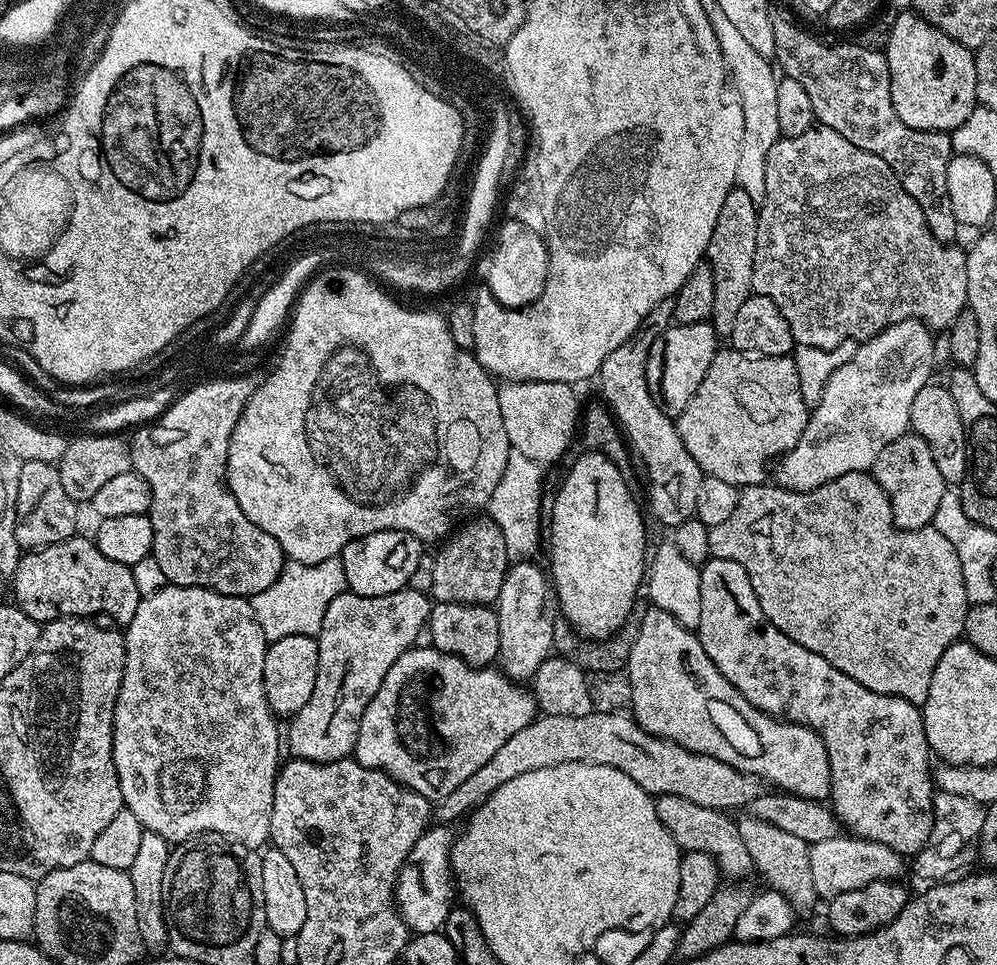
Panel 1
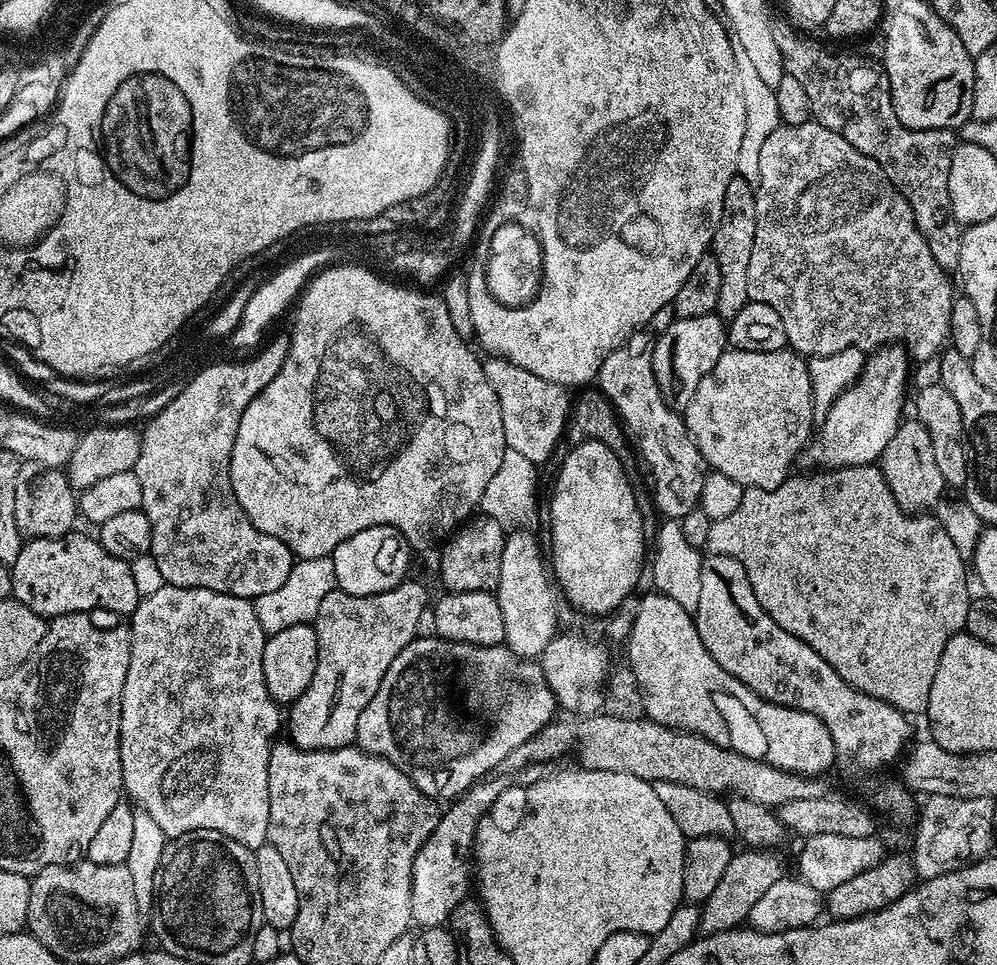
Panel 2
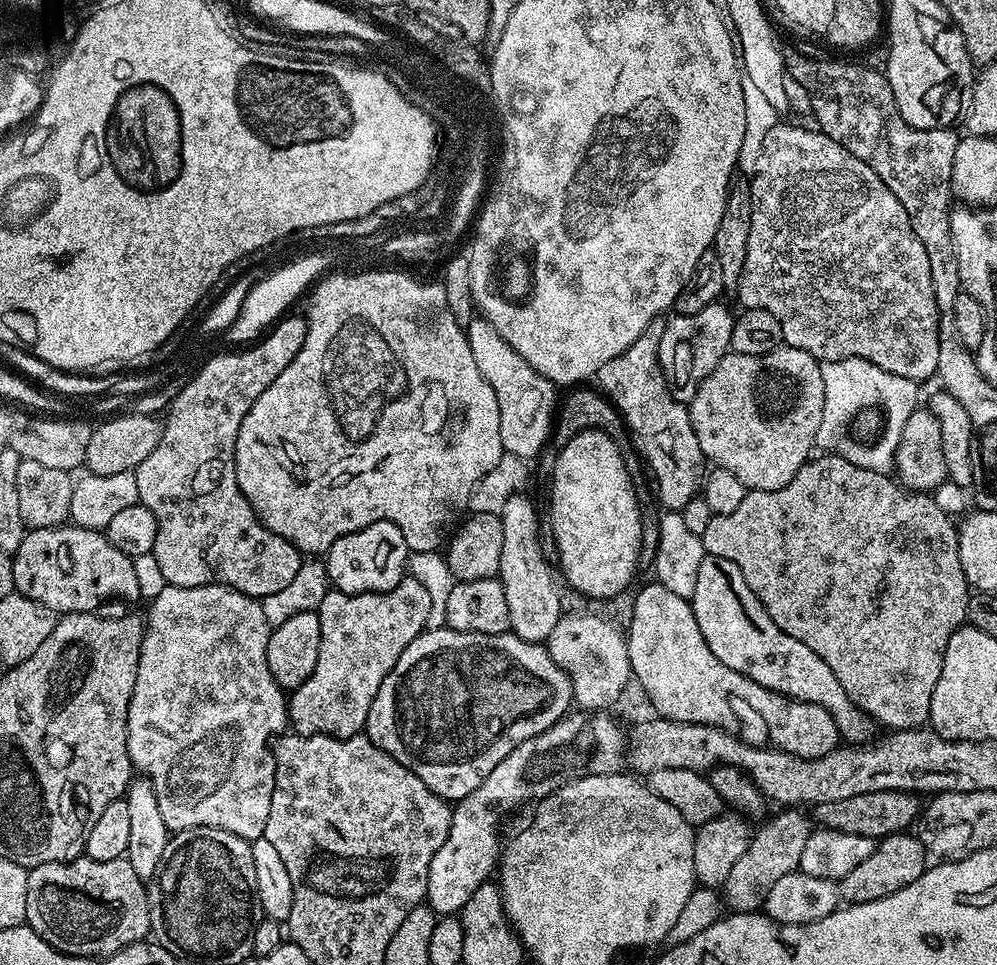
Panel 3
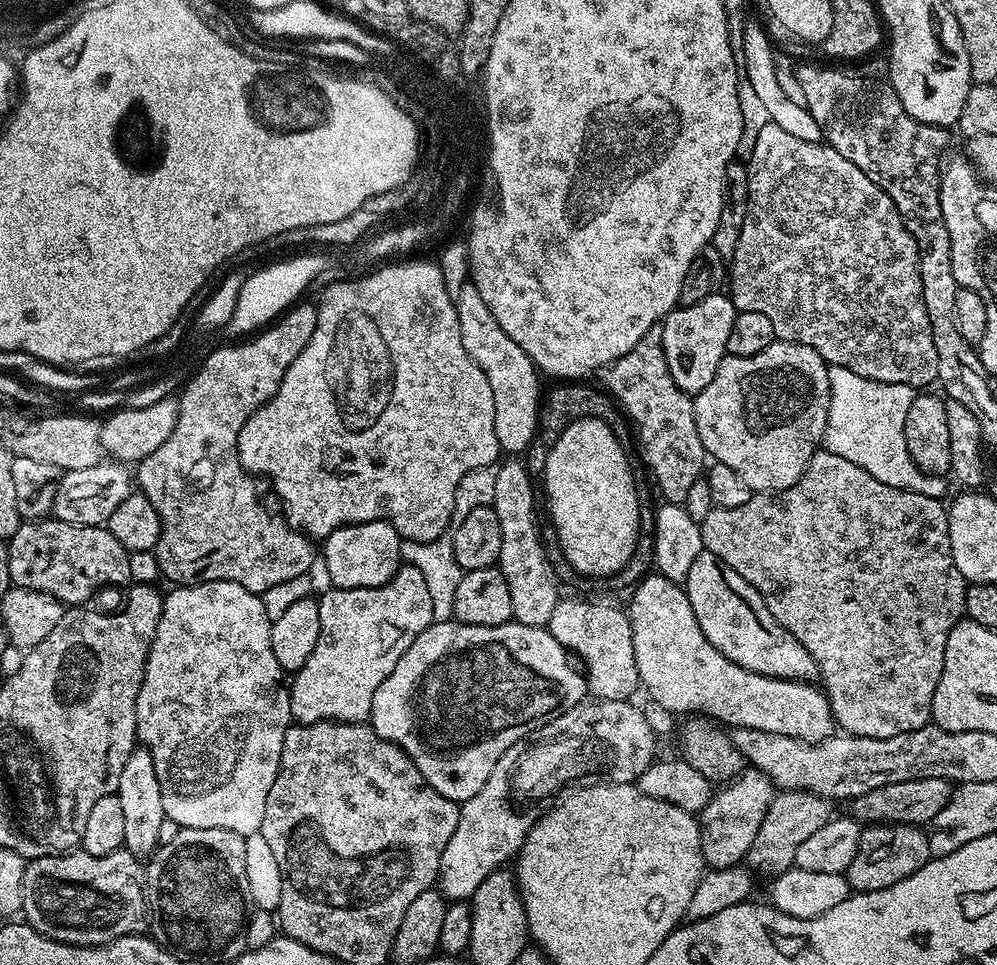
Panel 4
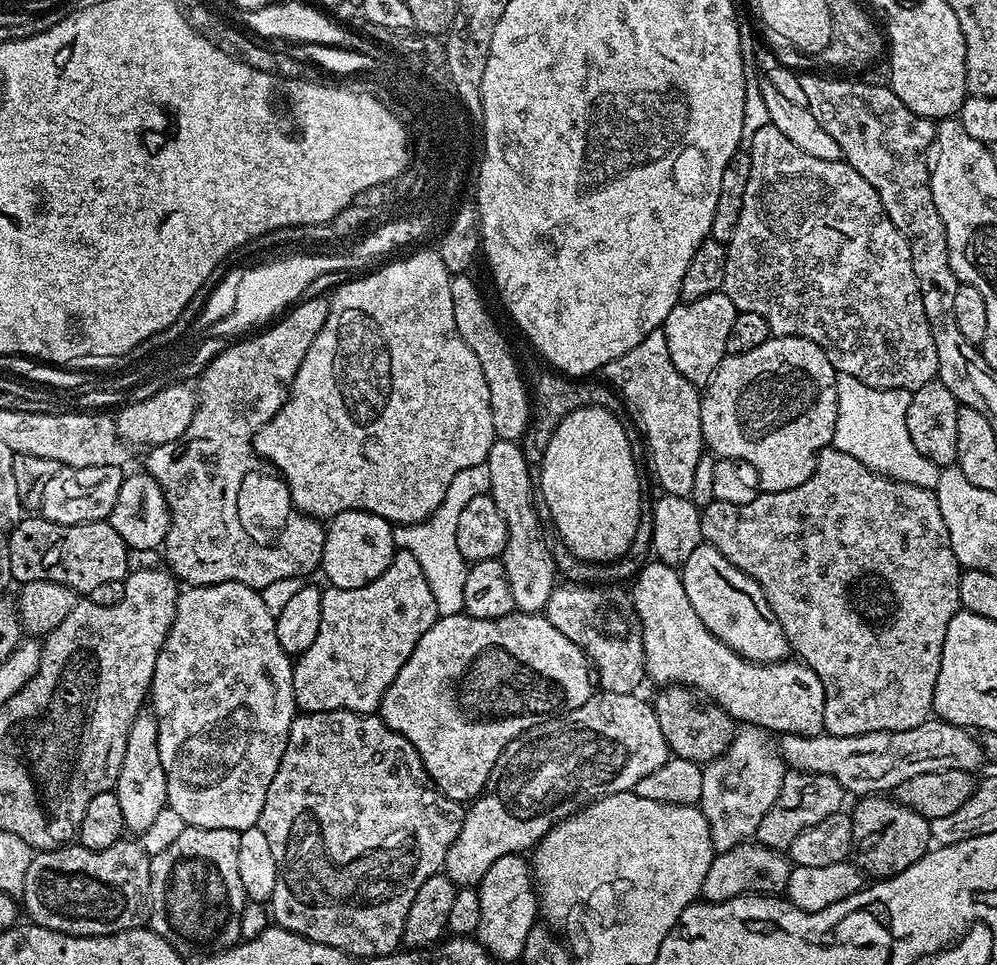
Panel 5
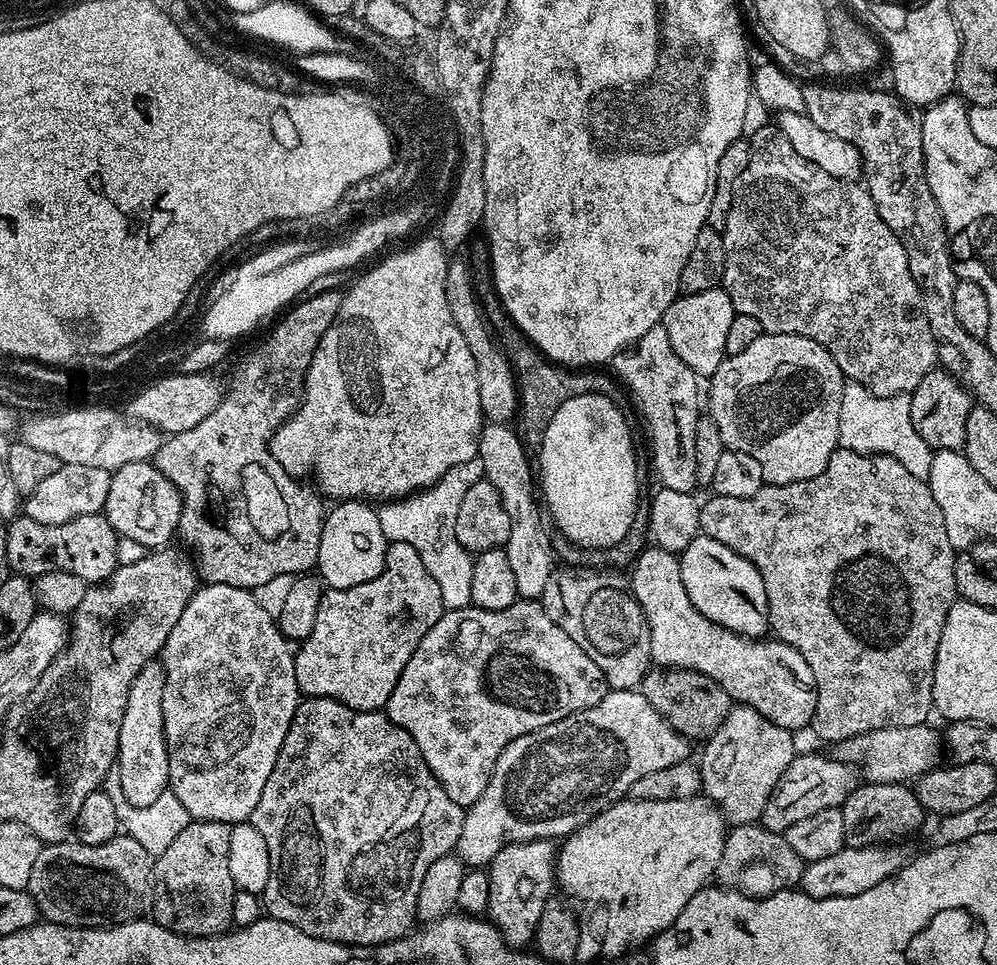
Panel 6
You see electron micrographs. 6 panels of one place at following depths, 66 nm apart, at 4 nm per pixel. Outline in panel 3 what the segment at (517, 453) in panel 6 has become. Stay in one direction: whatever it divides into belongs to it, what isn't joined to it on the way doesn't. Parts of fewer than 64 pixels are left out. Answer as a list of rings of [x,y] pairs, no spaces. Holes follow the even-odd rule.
[[[517,494],[511,496],[506,502],[504,509],[498,513],[500,521],[502,522],[502,562],[500,563],[500,571],[498,578],[502,582],[502,590],[506,590],[506,607],[510,609],[510,630],[518,638],[522,638],[526,642],[534,642],[539,644],[547,641],[550,630],[554,630],[554,626],[560,621],[562,609],[560,609],[560,588],[556,585],[556,580],[552,577],[552,568],[548,565],[548,560],[544,557],[544,548],[540,545],[540,520],[536,517],[536,508],[530,501],[524,497],[524,494]]]

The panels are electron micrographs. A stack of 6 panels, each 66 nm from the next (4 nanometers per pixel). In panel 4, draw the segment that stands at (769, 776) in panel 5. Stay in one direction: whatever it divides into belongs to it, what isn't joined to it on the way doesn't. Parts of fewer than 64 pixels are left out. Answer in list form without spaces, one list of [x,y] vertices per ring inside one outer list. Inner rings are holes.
[[[749,767],[740,775],[717,787],[710,802],[699,813],[700,833],[702,834],[702,854],[709,869],[730,868],[739,865],[754,846],[754,837],[762,818],[766,818],[774,799],[774,785],[766,774],[757,768]]]

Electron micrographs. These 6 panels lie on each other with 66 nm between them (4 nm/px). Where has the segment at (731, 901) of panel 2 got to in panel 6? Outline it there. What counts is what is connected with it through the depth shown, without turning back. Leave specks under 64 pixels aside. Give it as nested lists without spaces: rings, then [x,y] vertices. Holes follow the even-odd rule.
[[[808,752],[805,756],[804,753],[797,754],[792,759],[784,779],[770,794],[766,810],[762,810],[760,815],[759,823],[766,830],[782,834],[787,828],[794,826],[794,822],[802,822],[802,818],[810,818],[810,814],[818,814],[818,810],[839,808],[844,803],[856,787],[858,776],[853,765],[832,756],[815,756]]]

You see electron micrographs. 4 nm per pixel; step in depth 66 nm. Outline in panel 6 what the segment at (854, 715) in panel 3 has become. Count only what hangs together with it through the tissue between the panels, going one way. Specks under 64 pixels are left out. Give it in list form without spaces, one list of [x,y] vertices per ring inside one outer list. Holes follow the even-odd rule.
[[[701,534],[693,538],[684,552],[679,553],[678,559],[682,586],[686,586],[686,594],[690,594],[690,602],[694,602],[696,609],[706,618],[710,618],[710,622],[720,624],[736,636],[764,638],[769,635],[766,586],[762,582],[762,574],[758,574],[755,566],[746,558],[742,558],[742,554],[730,550],[730,546],[722,546],[722,542],[714,542],[714,538]]]

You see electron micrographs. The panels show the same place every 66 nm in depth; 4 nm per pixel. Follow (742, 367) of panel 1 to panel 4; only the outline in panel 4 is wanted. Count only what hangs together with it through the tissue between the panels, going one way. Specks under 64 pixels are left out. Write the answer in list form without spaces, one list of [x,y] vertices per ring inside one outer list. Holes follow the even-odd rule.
[[[777,340],[775,344],[766,346],[766,350],[761,350],[758,354],[754,354],[753,356],[725,355],[724,361],[720,363],[718,370],[714,374],[714,378],[710,378],[710,386],[706,386],[706,390],[695,393],[694,396],[694,418],[698,426],[698,438],[702,438],[702,446],[704,447],[705,453],[707,453],[715,463],[730,466],[730,470],[734,470],[734,474],[742,474],[746,486],[750,486],[750,490],[754,494],[771,494],[773,492],[781,492],[790,486],[794,486],[794,482],[798,482],[803,478],[810,458],[821,447],[824,439],[826,418],[830,414],[829,367],[828,363],[810,346],[791,344],[785,340]]]

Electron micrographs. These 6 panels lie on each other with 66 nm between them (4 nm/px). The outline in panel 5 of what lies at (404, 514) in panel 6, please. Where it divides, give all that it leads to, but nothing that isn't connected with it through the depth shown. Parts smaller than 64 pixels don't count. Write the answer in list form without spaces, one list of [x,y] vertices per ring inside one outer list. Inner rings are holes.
[[[487,463],[470,466],[467,470],[458,470],[458,474],[454,474],[454,482],[450,482],[446,490],[446,498],[442,498],[438,510],[434,510],[432,516],[417,524],[399,525],[393,531],[392,537],[397,549],[414,554],[414,558],[418,558],[418,566],[422,566],[422,574],[426,574],[426,582],[430,582],[430,590],[434,593],[434,606],[440,616],[458,616],[464,612],[462,587],[452,588],[452,560],[454,561],[454,537],[458,530],[458,517],[473,498],[489,493],[490,470]]]

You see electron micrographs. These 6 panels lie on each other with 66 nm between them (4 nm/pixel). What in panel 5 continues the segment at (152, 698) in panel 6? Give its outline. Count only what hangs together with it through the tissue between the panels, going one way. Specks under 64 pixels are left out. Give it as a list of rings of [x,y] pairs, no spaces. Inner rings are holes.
[[[141,711],[130,726],[130,738],[126,738],[126,758],[122,758],[122,770],[114,789],[122,806],[124,827],[129,833],[142,834],[154,826],[154,818],[167,805],[166,774],[162,770],[162,758],[158,758],[158,726],[151,711]]]

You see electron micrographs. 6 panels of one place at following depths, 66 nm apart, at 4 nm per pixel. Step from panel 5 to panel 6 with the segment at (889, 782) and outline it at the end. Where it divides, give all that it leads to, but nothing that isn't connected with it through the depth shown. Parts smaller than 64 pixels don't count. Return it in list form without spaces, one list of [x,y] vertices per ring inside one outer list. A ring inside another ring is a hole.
[[[925,722],[918,726],[883,728],[873,732],[863,732],[860,736],[851,736],[839,745],[839,759],[855,766],[859,775],[869,784],[874,782],[901,784],[915,781],[921,772],[928,772],[941,763],[942,736],[941,733],[939,736],[930,725],[931,723]]]

